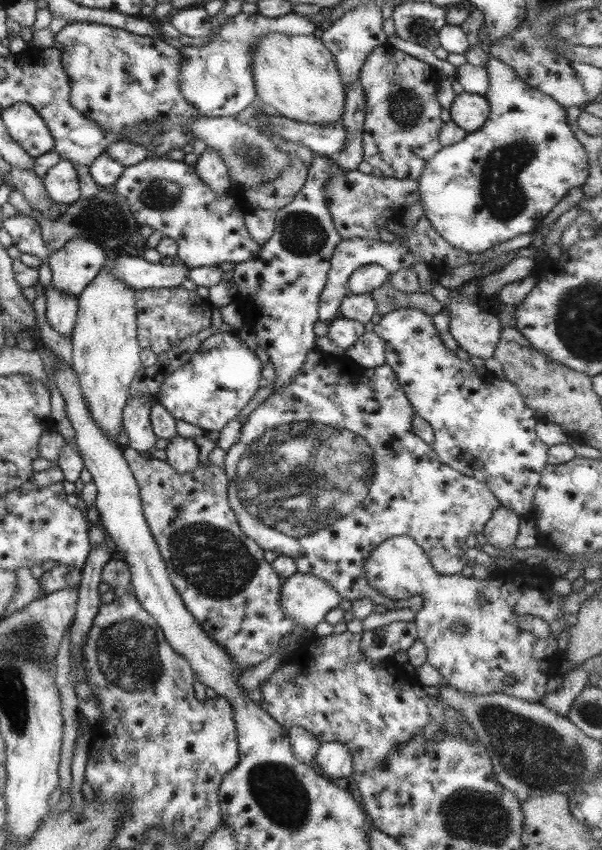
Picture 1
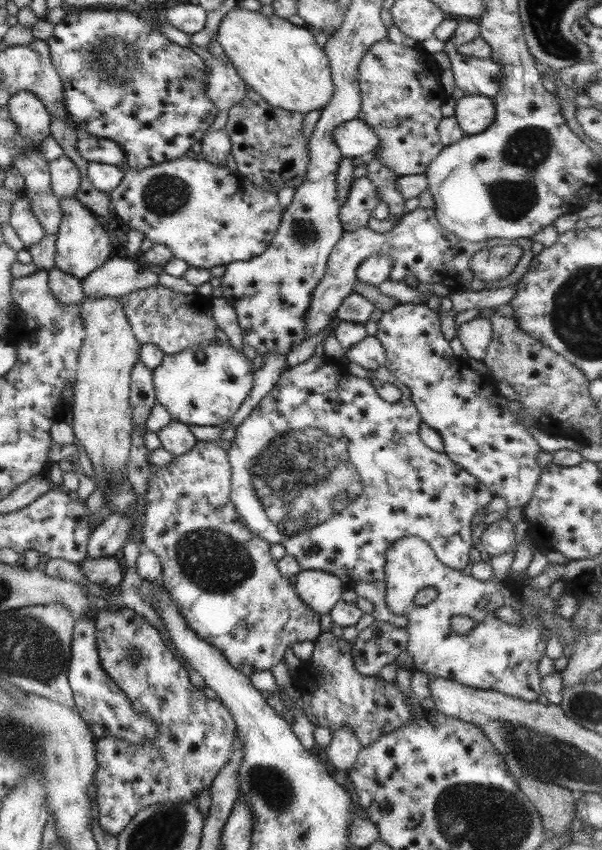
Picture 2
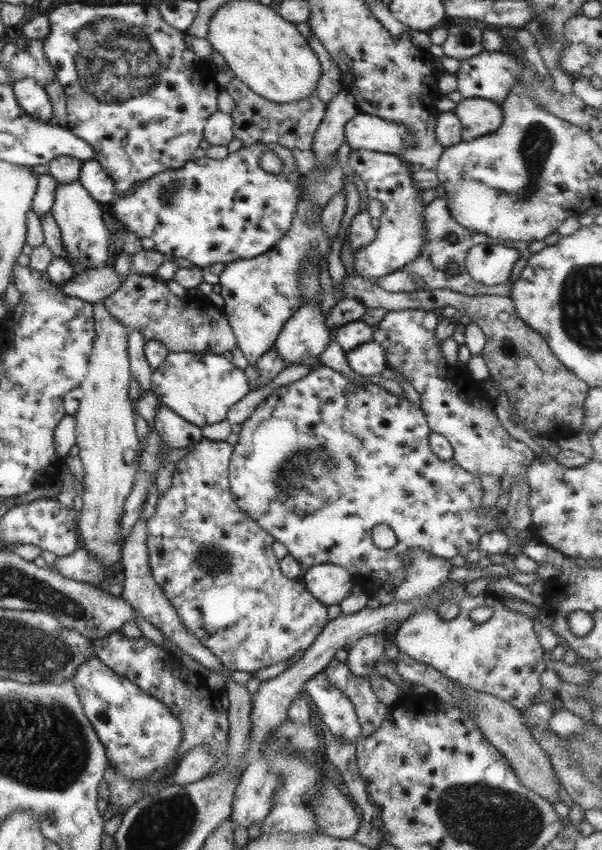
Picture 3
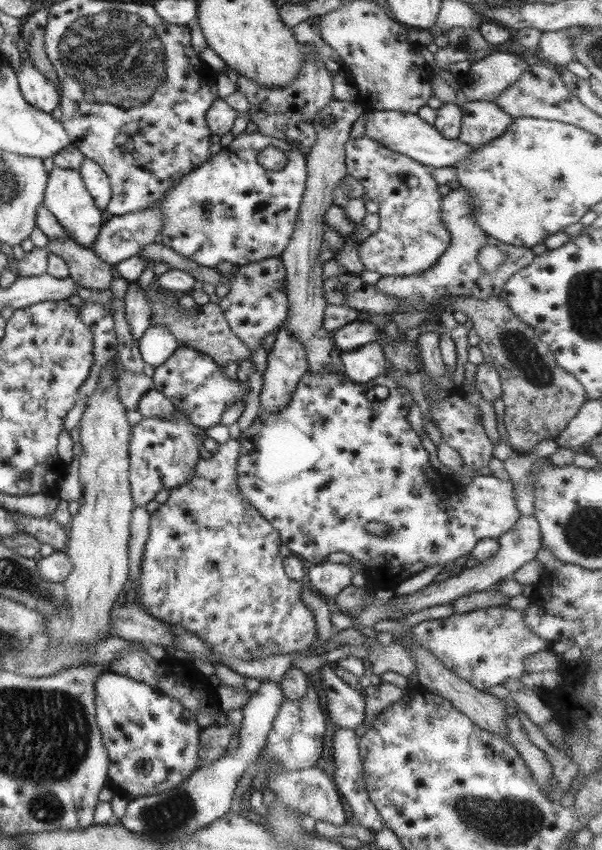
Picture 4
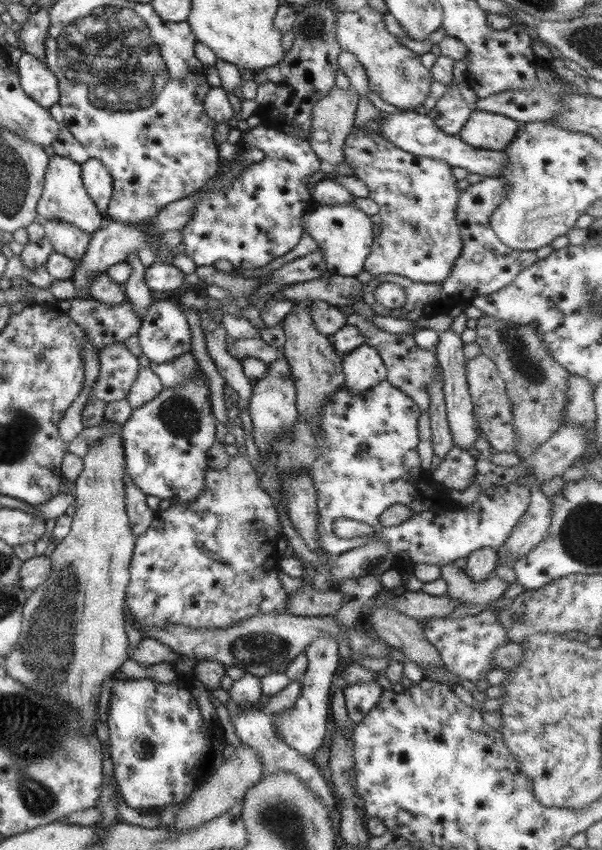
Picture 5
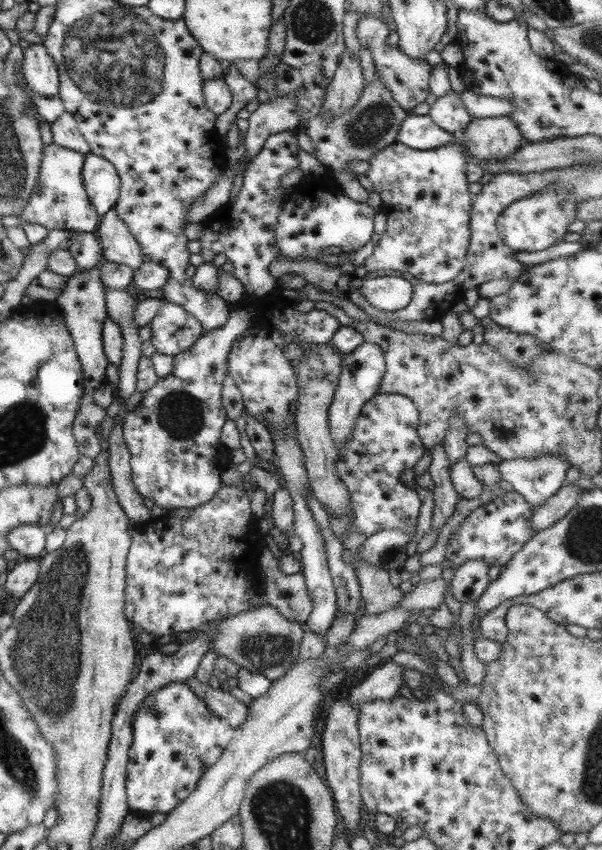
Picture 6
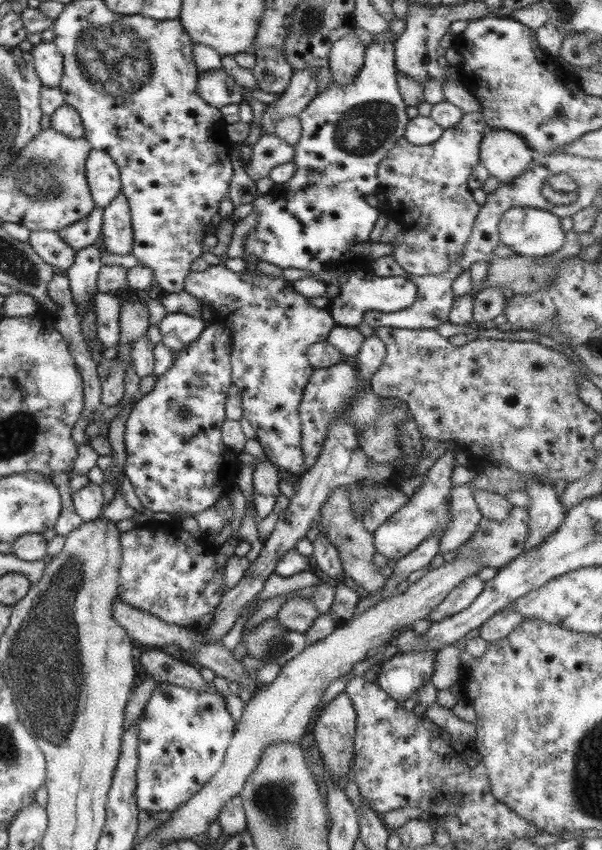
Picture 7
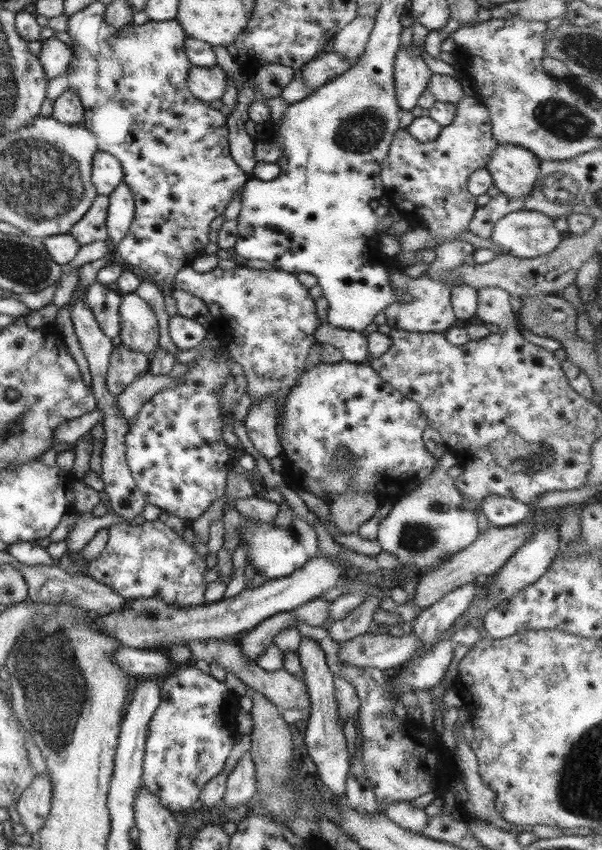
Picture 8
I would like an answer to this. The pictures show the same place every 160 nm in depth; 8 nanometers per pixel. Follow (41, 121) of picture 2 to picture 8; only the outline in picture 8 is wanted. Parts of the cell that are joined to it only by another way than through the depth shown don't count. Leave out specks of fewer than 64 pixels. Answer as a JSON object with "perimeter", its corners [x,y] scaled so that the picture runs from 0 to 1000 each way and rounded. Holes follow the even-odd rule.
{"perimeter":[[[91,42],[68,49],[63,72],[78,94],[106,87],[115,71],[118,71],[116,56],[108,51],[93,46]]]}

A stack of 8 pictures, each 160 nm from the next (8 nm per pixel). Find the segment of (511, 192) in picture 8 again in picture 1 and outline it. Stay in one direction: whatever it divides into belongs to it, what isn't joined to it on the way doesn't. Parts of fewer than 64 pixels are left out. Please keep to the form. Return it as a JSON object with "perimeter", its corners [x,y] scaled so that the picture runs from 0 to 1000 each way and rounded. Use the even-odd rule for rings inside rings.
{"perimeter":[[[774,108],[756,112],[746,127],[748,141],[776,156],[796,153],[812,131],[814,124],[804,114]]]}

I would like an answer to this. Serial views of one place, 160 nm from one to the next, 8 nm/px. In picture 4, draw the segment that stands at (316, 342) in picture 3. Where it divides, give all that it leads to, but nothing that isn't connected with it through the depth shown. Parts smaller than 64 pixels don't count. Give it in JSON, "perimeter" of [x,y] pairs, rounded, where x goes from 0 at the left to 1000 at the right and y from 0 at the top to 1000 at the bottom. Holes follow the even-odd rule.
{"perimeter":[[[465,385],[457,391],[457,402],[442,419],[442,431],[435,442],[434,462],[430,464],[430,486],[458,486],[463,481],[477,478],[483,471],[483,464],[490,461],[490,454],[497,446],[510,438],[512,426],[500,402],[490,400],[487,393],[480,393],[473,386]]]}

